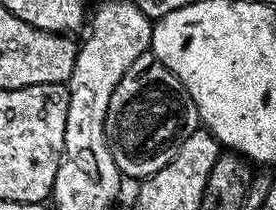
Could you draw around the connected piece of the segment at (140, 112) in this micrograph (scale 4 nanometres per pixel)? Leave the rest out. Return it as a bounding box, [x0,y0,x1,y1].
[106,53,201,181]

